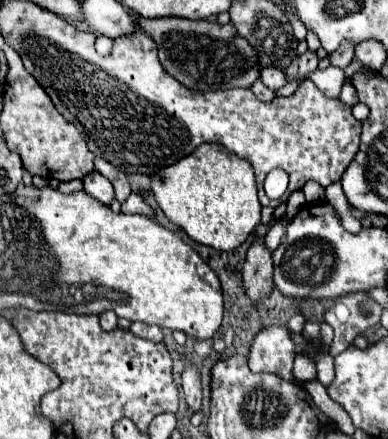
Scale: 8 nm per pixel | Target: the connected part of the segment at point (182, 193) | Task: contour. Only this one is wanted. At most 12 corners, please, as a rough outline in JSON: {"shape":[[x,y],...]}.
{"shape":[[218,144],[150,190],[194,242],[234,250],[260,224],[252,166]]}

